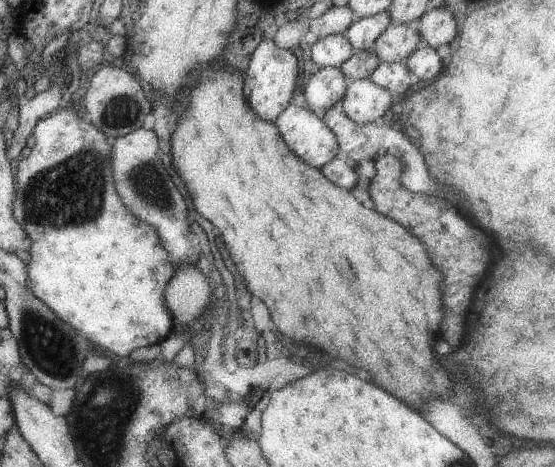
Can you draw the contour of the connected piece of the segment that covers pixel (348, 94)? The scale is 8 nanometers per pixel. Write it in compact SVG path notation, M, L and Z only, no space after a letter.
M364 78L348 82L340 104L350 121L362 125L379 122L386 110L396 107L396 99L386 89Z

